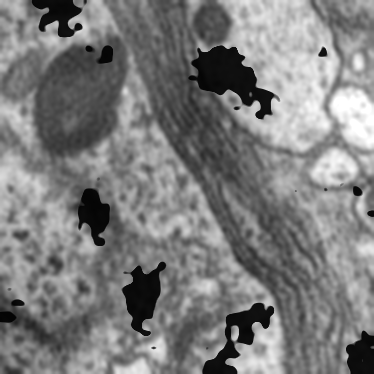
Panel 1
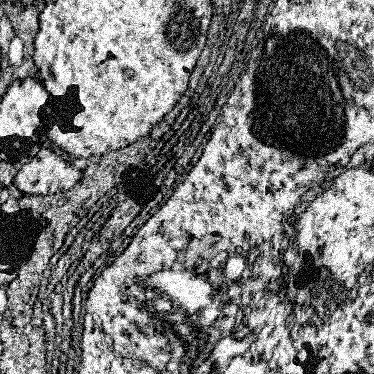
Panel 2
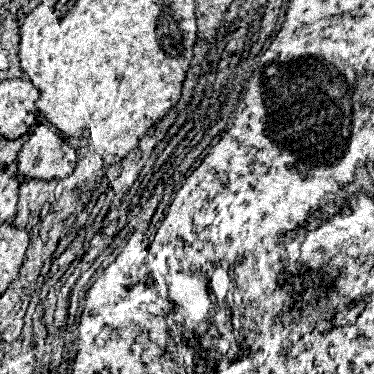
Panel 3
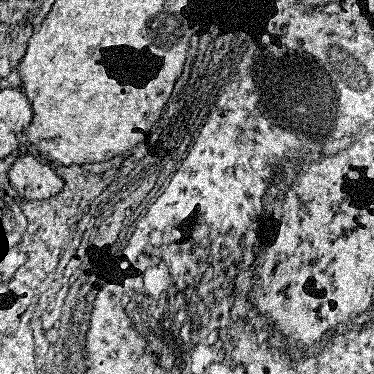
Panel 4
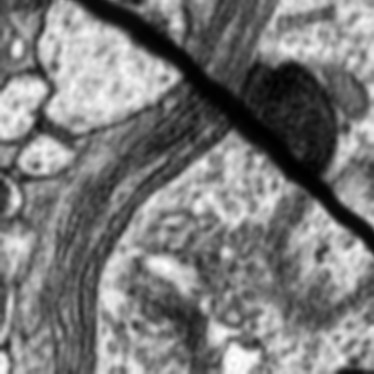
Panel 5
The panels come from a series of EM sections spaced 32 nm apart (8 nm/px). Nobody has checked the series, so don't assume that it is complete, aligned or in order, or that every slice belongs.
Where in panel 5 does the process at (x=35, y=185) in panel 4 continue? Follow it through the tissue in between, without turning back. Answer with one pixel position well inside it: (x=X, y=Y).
(x=41, y=157)

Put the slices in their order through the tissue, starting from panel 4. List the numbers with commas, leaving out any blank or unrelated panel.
4, 1, 5, 2, 3

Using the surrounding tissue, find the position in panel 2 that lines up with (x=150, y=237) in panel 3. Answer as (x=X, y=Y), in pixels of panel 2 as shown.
(x=140, y=223)

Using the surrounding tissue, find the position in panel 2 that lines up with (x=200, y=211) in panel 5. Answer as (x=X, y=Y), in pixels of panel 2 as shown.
(x=202, y=231)

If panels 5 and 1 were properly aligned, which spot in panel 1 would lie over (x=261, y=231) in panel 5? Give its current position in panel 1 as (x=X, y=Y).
(x=128, y=239)

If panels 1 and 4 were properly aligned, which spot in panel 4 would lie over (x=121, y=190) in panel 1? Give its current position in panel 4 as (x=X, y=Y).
(x=252, y=174)

